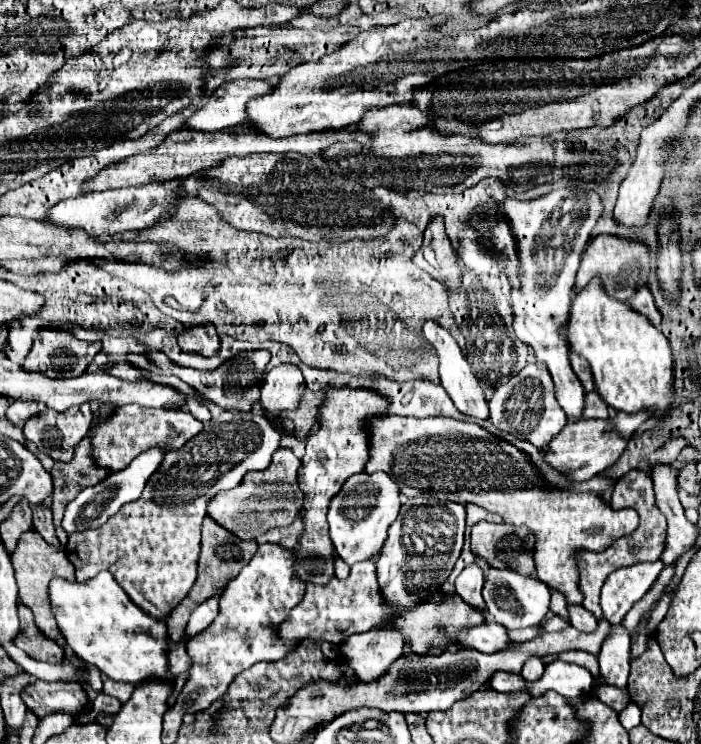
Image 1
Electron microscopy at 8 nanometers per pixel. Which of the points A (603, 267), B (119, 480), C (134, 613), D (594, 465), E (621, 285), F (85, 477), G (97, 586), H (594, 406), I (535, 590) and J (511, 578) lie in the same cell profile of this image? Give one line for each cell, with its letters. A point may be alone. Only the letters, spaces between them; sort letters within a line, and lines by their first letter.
A E
B
C G
D
F
H
I J

